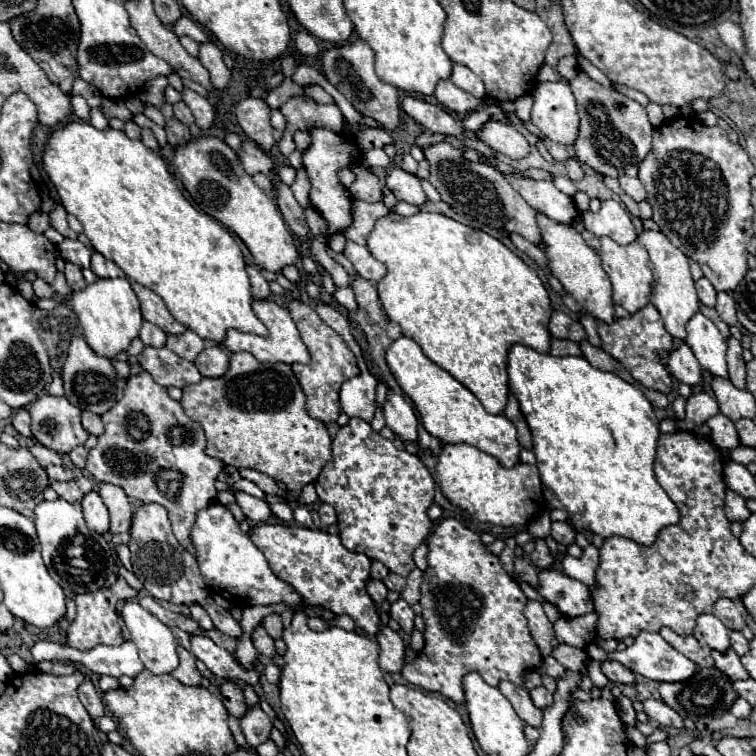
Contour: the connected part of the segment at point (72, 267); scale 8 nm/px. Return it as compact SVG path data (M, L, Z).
M65 262L65 278L67 278L67 284L71 286L71 290L83 290L87 286L83 274L81 274L81 268L77 268L77 264L71 264L71 262Z

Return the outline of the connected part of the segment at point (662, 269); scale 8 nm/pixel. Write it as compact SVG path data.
M645 230L639 236L639 242L647 248L651 264L653 264L653 294L651 294L651 304L659 310L663 322L665 322L665 330L673 336L683 340L685 338L685 324L691 320L691 316L695 312L699 312L699 304L697 304L697 292L693 286L693 278L689 272L689 258L675 248L665 234L661 232L653 232L653 230Z

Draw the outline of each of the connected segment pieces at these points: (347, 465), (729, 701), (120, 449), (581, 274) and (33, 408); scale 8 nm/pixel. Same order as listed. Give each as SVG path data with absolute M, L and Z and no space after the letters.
M351 418L333 438L333 458L317 476L315 490L321 502L335 508L339 538L347 550L379 560L401 576L415 568L413 552L427 540L433 528L427 510L435 494L435 482L419 456L395 448L369 422Z
M715 666L699 668L685 682L673 682L673 684L661 682L659 684L659 694L661 694L661 700L665 704L669 704L669 708L673 708L681 718L687 716L693 722L703 722L703 724L711 724L713 720L721 718L733 706L733 702L739 696L733 688L733 682L721 670L717 670Z
M141 372L137 376L129 376L127 378L127 388L123 398L103 416L103 424L105 424L105 432L97 438L97 446L93 450L89 450L87 456L87 472L91 472L99 482L111 482L111 484L119 484L129 498L141 500L143 504L151 504L157 502L161 504L167 512L169 512L169 520L173 526L173 534L179 540L179 544L191 552L195 556L195 546L191 542L191 528L195 524L197 512L207 508L215 496L215 480L219 476L219 472L225 468L225 464L213 456L209 456L205 452L205 434L203 428L193 422L181 408L181 404L177 400L171 400L167 390L159 384L155 384L155 380L147 374Z
M537 214L537 222L543 234L543 242L545 248L543 252L549 258L549 268L553 272L555 278L559 278L559 282L563 284L563 288L597 320L605 322L605 324L613 324L615 320L615 310L613 310L613 288L611 288L611 280L607 276L607 272L601 268L601 258L597 256L595 250L591 250L585 240L581 238L581 234L567 224L559 224L555 220L549 220L543 214Z
M43 394L27 410L31 414L33 436L59 454L71 452L89 436L81 426L81 410L63 396Z

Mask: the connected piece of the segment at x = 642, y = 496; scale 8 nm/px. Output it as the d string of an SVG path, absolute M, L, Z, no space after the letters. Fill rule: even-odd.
M523 344L511 346L507 354L507 374L509 388L519 400L523 418L533 434L533 452L541 482L551 490L553 500L569 514L575 530L593 532L601 538L617 534L631 538L637 544L651 546L661 528L679 524L679 508L665 494L653 474L661 432L653 406L641 390L613 372L593 368L583 356L551 356L535 352Z

